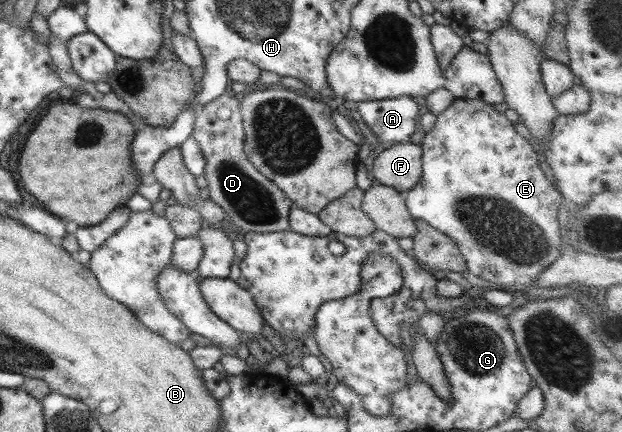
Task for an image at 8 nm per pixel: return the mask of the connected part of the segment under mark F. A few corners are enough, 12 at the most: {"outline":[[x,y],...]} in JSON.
{"outline":[[410,142],[372,157],[380,185],[407,193],[419,183],[422,149]]}

